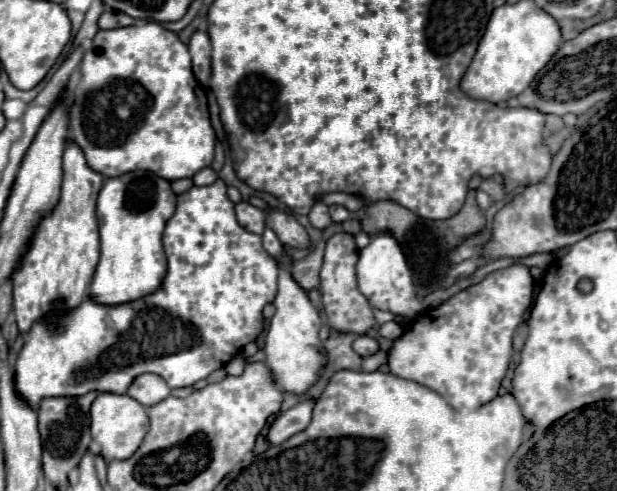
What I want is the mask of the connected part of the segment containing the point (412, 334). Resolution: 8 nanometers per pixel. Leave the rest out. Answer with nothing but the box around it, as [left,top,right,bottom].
[388,265,534,409]

